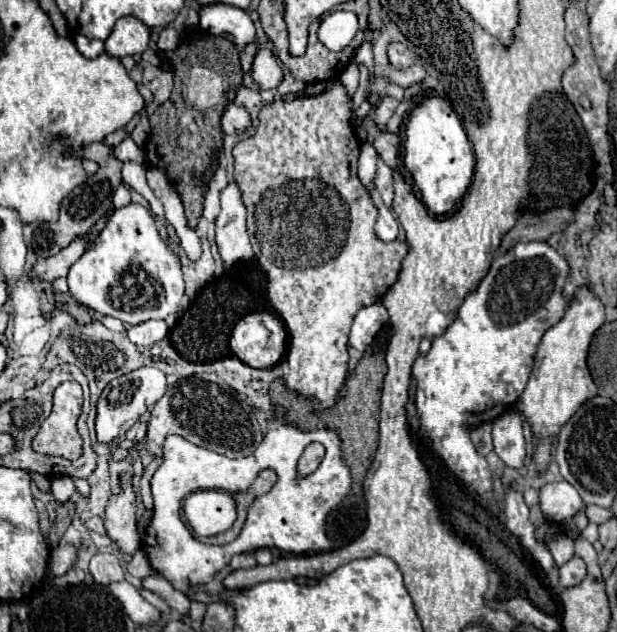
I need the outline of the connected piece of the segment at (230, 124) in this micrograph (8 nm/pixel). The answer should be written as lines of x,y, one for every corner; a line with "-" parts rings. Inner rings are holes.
230,104
222,114
222,130
232,136
242,136
252,126
252,118
244,106

